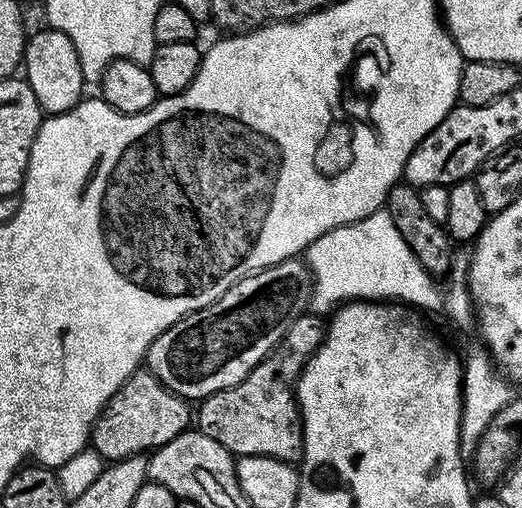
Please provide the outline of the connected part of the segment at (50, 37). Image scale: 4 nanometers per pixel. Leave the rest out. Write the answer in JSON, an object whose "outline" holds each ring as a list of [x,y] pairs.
{"outline":[[[47,26],[41,28],[41,32],[36,32],[33,36],[31,33],[27,37],[22,72],[30,90],[34,90],[34,98],[38,98],[41,113],[57,116],[70,111],[80,103],[85,95],[86,81],[82,74],[78,50],[74,50],[74,42],[70,42],[70,38],[66,38],[66,34],[58,30]]]}

